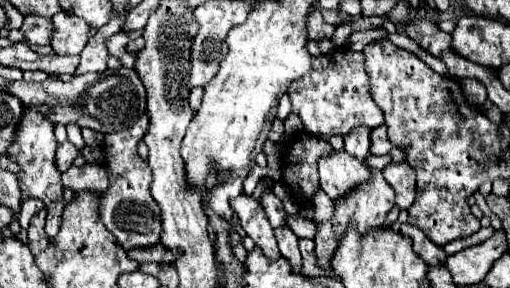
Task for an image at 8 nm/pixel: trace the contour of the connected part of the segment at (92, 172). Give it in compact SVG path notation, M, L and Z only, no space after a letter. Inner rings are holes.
M84 164L82 168L68 168L62 174L64 188L72 188L72 192L90 190L90 192L104 192L108 182L106 166L104 164Z

